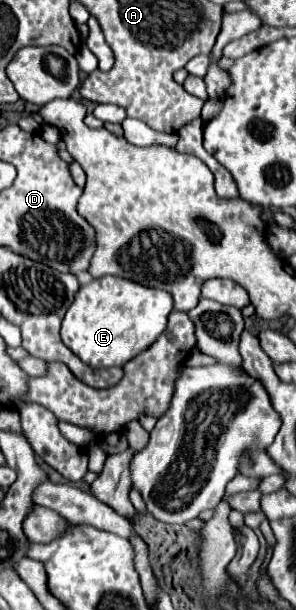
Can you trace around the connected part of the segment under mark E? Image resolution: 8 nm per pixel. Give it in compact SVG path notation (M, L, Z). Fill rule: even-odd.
M108 275L80 287L62 319L60 337L62 343L90 367L122 367L158 339L166 329L170 311L172 295L166 291Z

